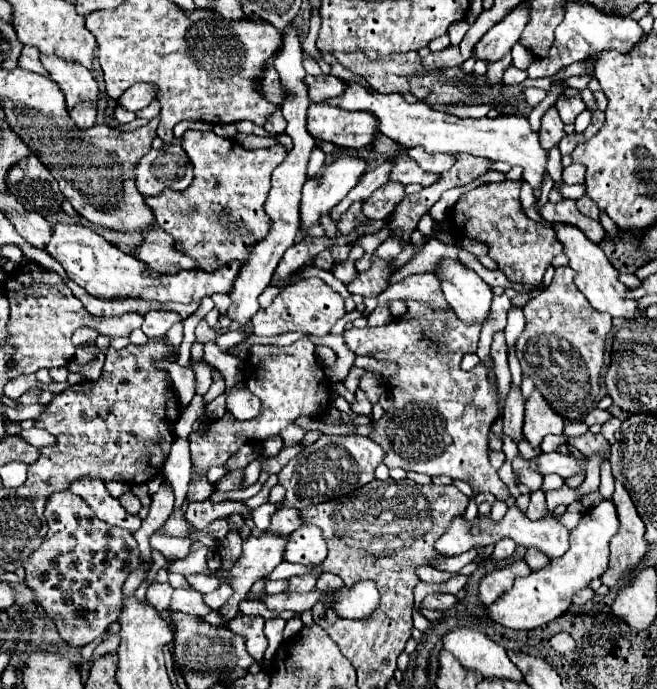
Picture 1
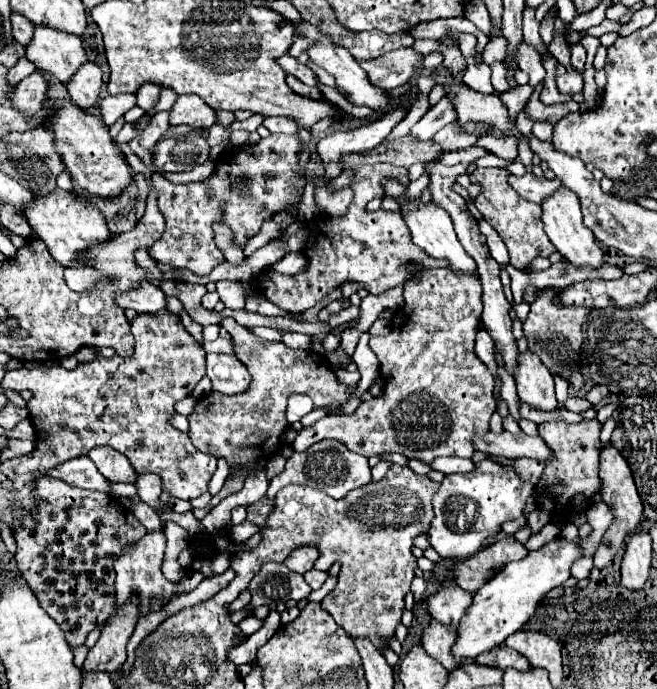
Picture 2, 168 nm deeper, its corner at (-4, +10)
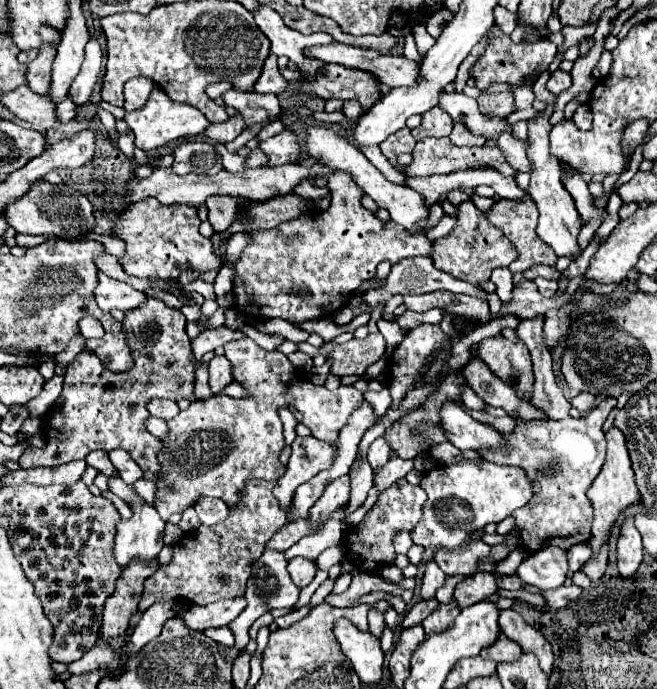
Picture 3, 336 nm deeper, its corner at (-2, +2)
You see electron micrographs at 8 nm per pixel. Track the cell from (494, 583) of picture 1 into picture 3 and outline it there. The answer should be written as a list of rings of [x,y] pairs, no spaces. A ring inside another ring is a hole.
[[[471,540],[461,552],[445,552],[437,550],[435,552],[435,562],[437,566],[447,574],[447,576],[469,576],[477,572],[479,560],[487,558],[491,554],[491,546],[487,546],[483,540]]]

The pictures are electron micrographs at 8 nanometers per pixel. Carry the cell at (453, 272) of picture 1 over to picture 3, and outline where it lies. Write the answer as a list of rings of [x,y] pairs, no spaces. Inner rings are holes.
[[[309,126],[307,128],[307,152],[311,156],[317,156],[321,164],[327,164],[335,170],[345,170],[345,172],[351,172],[353,180],[357,182],[357,186],[369,194],[379,208],[387,208],[389,214],[391,214],[391,220],[397,222],[397,224],[403,224],[403,228],[409,232],[409,234],[425,234],[429,228],[423,228],[421,222],[425,222],[429,218],[429,206],[425,204],[425,198],[415,192],[413,188],[409,186],[399,186],[399,184],[393,184],[389,182],[365,156],[359,148],[353,148],[347,138],[341,138],[337,136],[331,128],[325,128],[325,126]]]

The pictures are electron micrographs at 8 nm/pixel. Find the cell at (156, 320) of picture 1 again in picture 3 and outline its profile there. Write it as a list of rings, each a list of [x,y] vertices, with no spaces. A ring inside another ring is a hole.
[[[99,272],[99,286],[95,288],[95,298],[103,312],[111,312],[111,310],[129,312],[139,308],[147,300],[143,292],[135,290],[133,286],[125,282],[117,282],[105,276],[103,272]]]

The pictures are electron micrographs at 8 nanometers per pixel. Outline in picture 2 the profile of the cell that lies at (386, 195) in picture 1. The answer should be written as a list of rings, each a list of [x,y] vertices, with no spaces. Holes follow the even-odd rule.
[[[373,164],[373,166],[355,166],[353,168],[353,202],[347,208],[347,212],[341,218],[315,218],[309,222],[311,236],[307,240],[307,246],[303,248],[303,254],[307,256],[309,264],[303,272],[295,276],[279,274],[273,270],[261,270],[257,274],[257,288],[259,292],[287,312],[305,312],[313,308],[325,294],[335,290],[339,282],[353,280],[363,284],[371,294],[381,294],[393,286],[405,284],[407,272],[405,264],[419,262],[423,268],[447,268],[443,260],[435,260],[427,256],[421,248],[415,248],[411,240],[411,232],[407,224],[403,224],[403,218],[399,212],[387,212],[387,210],[375,210],[369,212],[367,204],[375,196],[385,196],[381,180],[383,178],[397,178],[407,182],[407,168],[397,168],[389,164]]]

